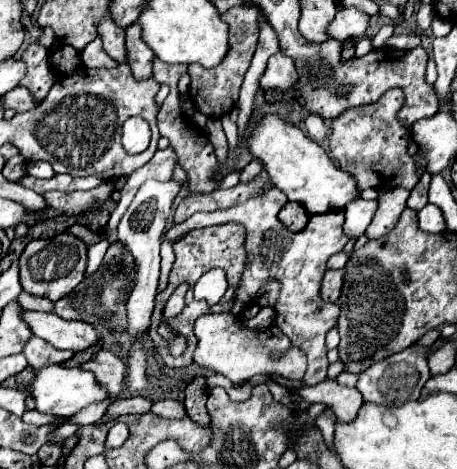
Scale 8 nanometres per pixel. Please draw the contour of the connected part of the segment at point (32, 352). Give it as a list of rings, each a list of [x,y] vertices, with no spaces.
[[[30,337],[28,343],[24,345],[24,357],[28,359],[28,365],[32,369],[38,369],[38,367],[52,365],[52,363],[66,363],[68,359],[74,357],[74,353],[54,349],[50,343],[46,343],[40,337]]]

